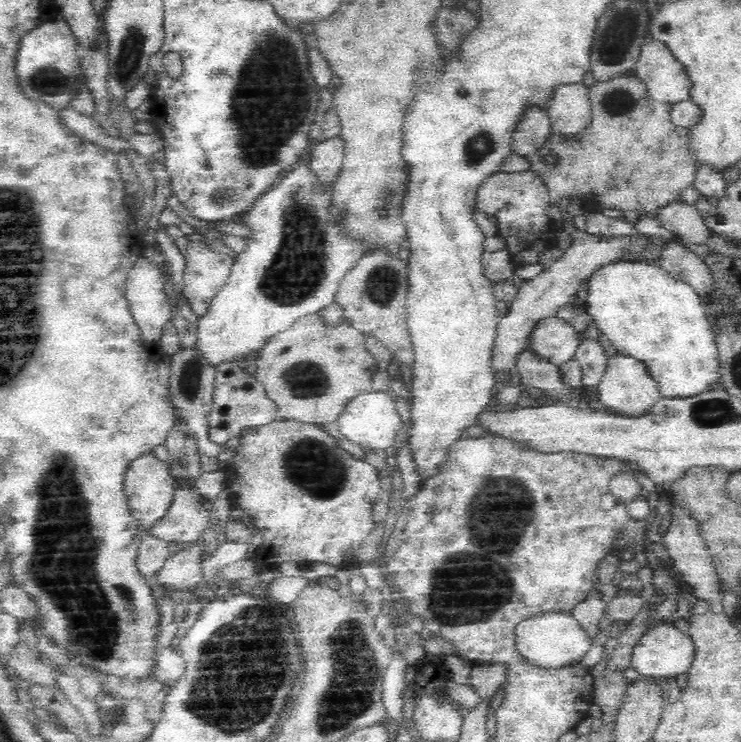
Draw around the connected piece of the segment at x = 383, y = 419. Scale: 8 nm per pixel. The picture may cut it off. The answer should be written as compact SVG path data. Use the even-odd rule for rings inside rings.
M368 391L356 395L348 402L342 414L337 418L333 431L367 450L386 449L393 446L398 431L402 430L402 426L404 426L404 422L394 398L390 398L388 392Z

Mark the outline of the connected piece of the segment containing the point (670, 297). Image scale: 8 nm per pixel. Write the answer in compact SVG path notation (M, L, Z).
M644 262L609 263L596 270L588 280L588 313L616 347L618 354L645 364L647 373L657 384L657 392L666 398L690 398L722 387L717 334L708 320L701 296L689 284L675 280L658 264Z

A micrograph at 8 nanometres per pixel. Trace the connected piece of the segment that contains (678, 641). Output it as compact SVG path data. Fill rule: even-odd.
M670 621L660 622L657 628L652 628L647 634L639 638L638 644L633 648L631 655L631 666L639 674L654 675L657 678L667 676L678 676L687 673L694 660L696 647L692 635L679 630Z

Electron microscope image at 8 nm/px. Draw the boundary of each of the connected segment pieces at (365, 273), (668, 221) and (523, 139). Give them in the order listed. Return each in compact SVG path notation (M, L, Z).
M380 246L380 248L370 248L356 262L356 266L348 270L347 276L340 282L335 296L335 302L344 308L344 321L360 329L366 336L371 334L376 337L390 351L391 356L398 354L398 358L393 358L393 360L400 362L400 364L409 361L406 358L413 354L411 336L408 334L405 309L405 294L408 285L407 260L390 255L386 248Z
M680 200L660 207L655 212L659 224L664 228L678 234L684 243L705 244L714 236L710 227L706 226L704 217L694 205Z
M530 108L522 114L522 122L515 129L510 151L518 156L536 154L551 136L551 124L546 109Z

